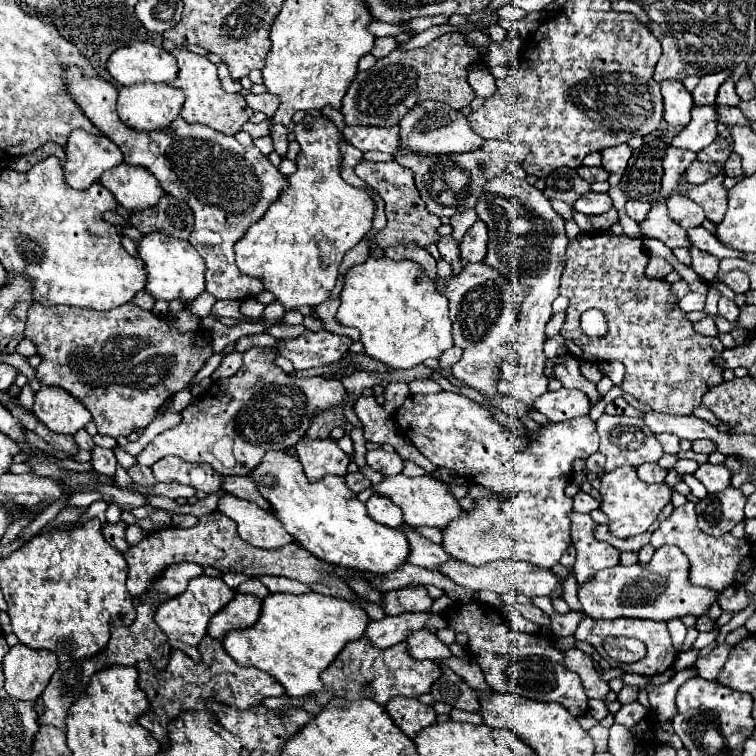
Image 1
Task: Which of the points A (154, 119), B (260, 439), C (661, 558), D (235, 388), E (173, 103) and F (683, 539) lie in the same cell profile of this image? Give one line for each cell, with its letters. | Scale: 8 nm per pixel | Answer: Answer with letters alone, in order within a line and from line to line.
A E
B D
C
F

